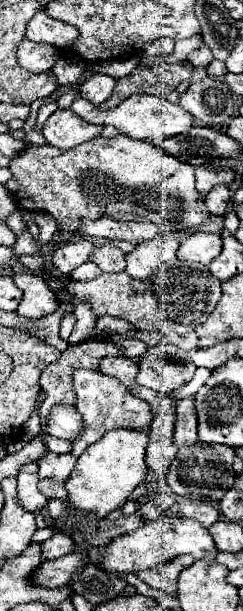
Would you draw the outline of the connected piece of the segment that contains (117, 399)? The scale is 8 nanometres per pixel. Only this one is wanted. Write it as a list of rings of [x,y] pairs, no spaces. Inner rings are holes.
[[[75,370],[73,374],[73,388],[77,394],[77,404],[75,408],[83,416],[83,432],[77,440],[73,440],[73,450],[71,454],[79,456],[89,444],[97,442],[105,432],[113,428],[131,428],[131,430],[147,430],[151,424],[151,412],[149,404],[145,400],[135,398],[121,382],[117,382],[111,376],[105,376],[101,372],[93,370]]]

